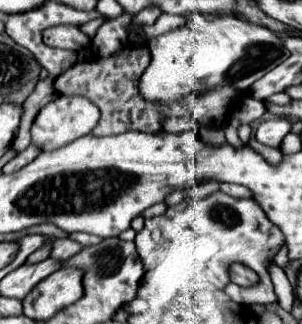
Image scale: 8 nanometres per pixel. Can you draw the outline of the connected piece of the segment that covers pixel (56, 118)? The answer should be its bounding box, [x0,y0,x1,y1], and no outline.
[31,97,99,151]

